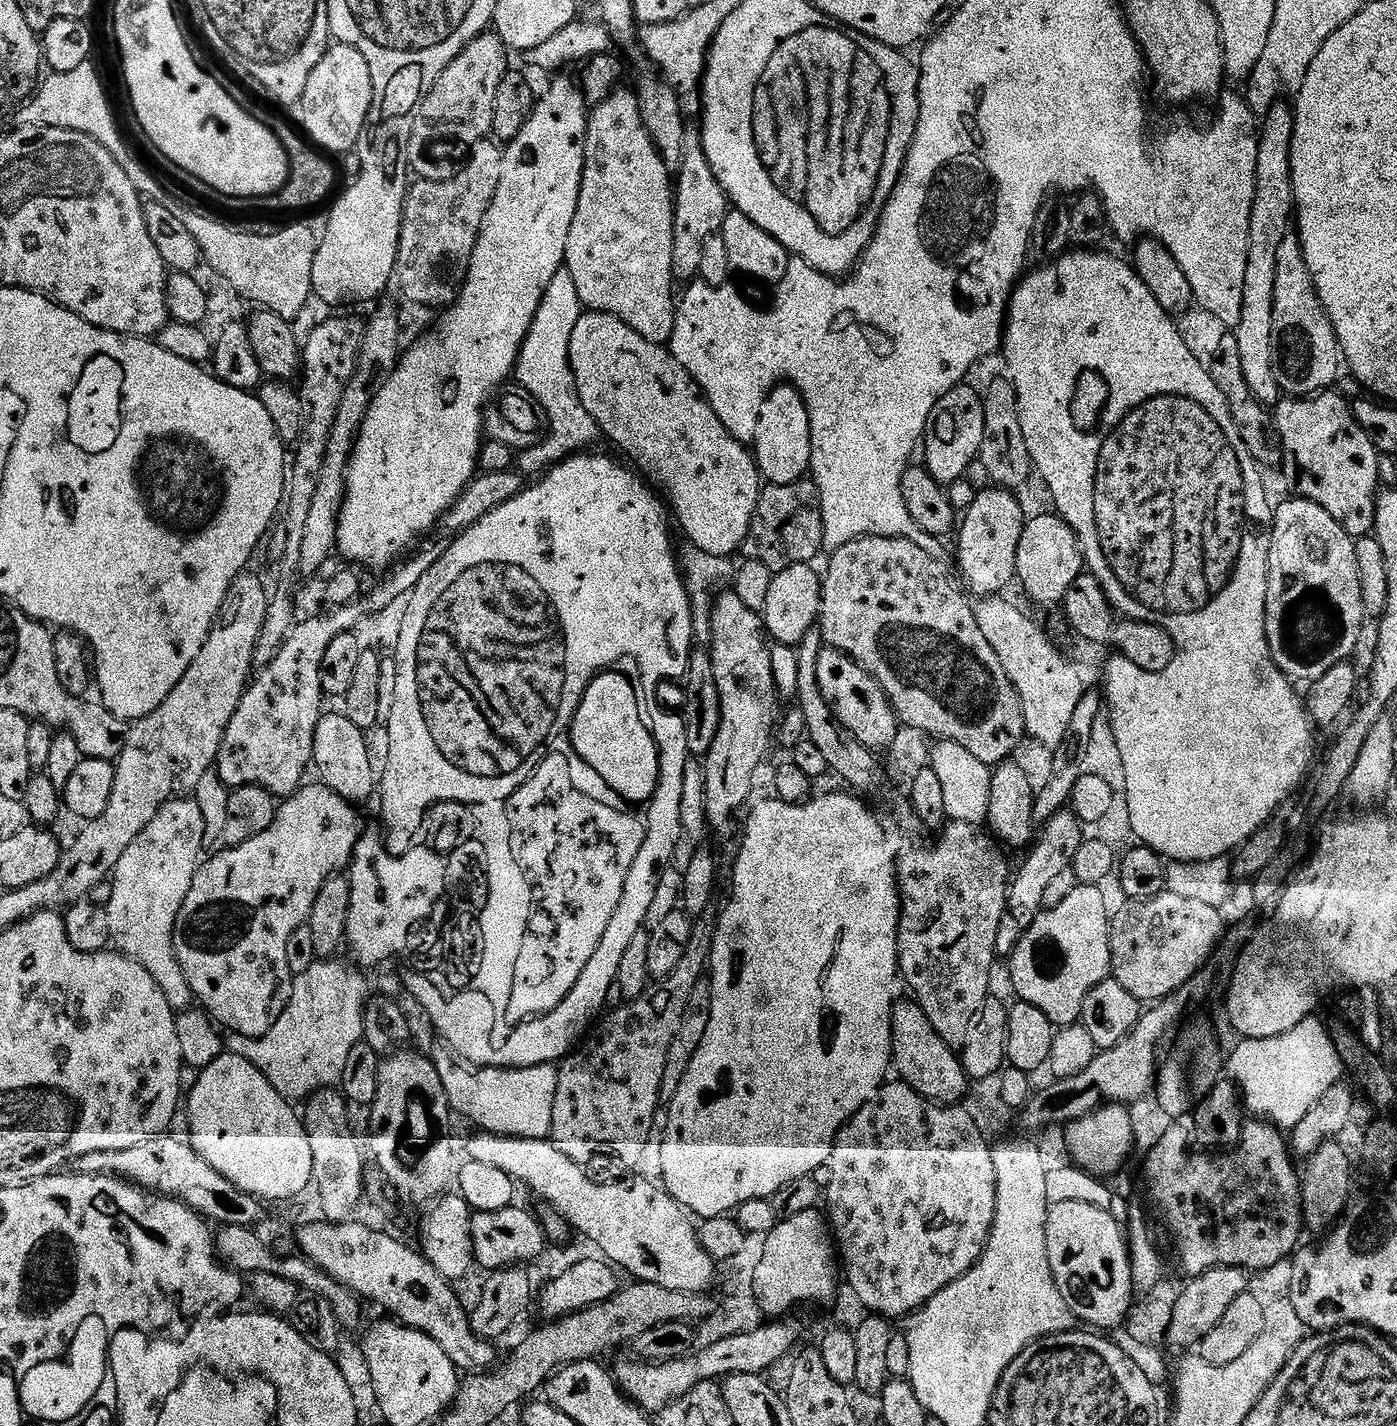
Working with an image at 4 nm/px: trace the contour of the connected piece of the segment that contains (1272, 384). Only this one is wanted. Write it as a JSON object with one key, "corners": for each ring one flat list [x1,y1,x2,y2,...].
{"corners":[[1287,103,1275,104,1267,115,1262,118,1258,128,1260,141,1258,142,1258,170,1256,171,1256,189,1254,190,1254,202,1250,210,1250,222,1248,223,1248,257,1246,258,1246,286,1242,286,1242,318,1237,322,1234,334,1238,338,1238,350,1242,357,1242,374,1246,374,1246,382,1258,398,1268,409,1275,409,1282,399,1282,393,1278,382,1274,378,1274,354,1272,353,1272,331,1274,330,1274,274,1278,274,1278,248,1290,234,1290,228,1294,220,1294,190,1292,189,1292,167,1290,166,1290,154,1292,153,1292,139,1294,138,1294,126,1296,118,1291,107]]}

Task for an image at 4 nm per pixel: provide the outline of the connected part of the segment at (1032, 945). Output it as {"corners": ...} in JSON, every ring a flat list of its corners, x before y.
{"corners":[[1077,883,1074,890,1070,890,1070,894,1066,894,1066,898,1062,898,1062,902,1058,902,1058,906,1053,908,1045,907,1038,914,1038,918,1034,918,1034,926,1030,926,1030,930,1026,930,1026,934,1018,942,1018,946,1012,951,1010,963,1012,963,1012,988,1017,992,1019,999,1025,1004,1034,1006,1038,1010,1042,1010,1042,1014,1046,1014,1046,1018,1050,1018,1050,1022,1057,1028,1066,1028,1070,1024,1077,1023,1082,1014,1082,1006,1086,994,1090,994,1090,990,1094,990,1094,986,1098,986,1098,982,1109,979,1112,974,1112,955,1110,954,1110,908,1108,912,1108,900,1104,897,1103,887,1094,884]]}

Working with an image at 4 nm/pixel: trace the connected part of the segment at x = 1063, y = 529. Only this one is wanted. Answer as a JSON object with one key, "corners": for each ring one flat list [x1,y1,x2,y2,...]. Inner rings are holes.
{"corners":[[1059,514,1036,516,1024,525,1016,555,1016,580,1036,604,1059,605,1066,590,1074,586,1079,576,1085,575,1086,565,1074,530]]}

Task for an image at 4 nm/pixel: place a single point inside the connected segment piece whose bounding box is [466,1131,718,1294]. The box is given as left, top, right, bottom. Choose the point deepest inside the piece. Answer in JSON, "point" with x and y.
{"point":[639,1227]}

